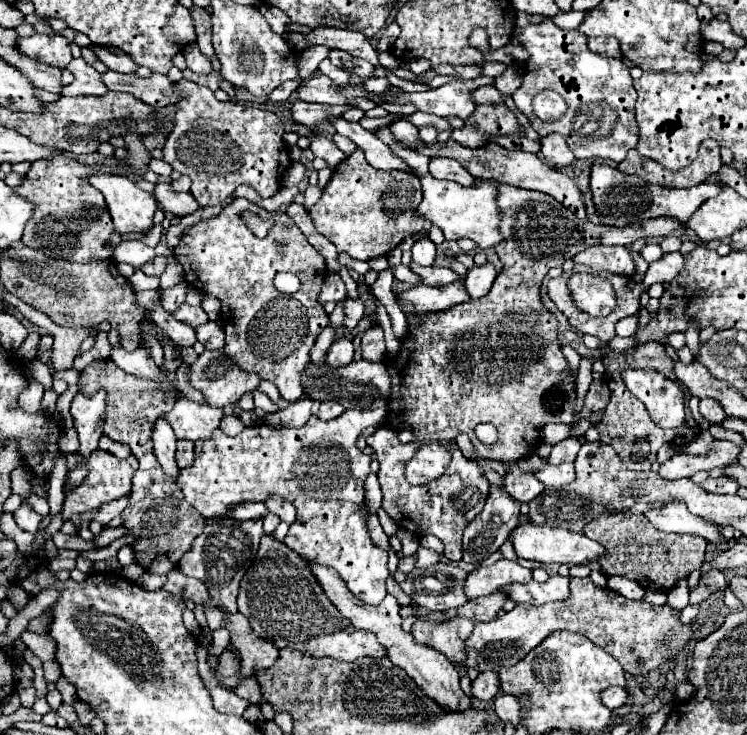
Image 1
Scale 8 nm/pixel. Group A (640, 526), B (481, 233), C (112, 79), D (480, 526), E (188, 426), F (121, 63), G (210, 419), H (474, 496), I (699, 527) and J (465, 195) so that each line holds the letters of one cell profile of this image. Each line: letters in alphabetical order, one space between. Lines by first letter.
A
B J
C
D
E G
F
H
I

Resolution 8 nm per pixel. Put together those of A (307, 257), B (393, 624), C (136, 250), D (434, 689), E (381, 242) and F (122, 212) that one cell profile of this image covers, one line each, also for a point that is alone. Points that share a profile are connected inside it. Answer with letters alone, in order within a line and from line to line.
A
B D
C
E
F

